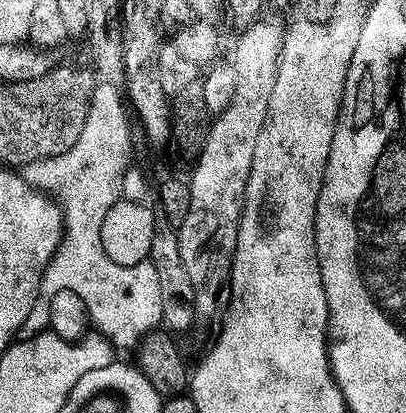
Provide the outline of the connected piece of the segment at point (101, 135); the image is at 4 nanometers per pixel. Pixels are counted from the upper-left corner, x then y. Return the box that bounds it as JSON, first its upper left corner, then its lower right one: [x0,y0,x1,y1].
[25,84,156,351]

